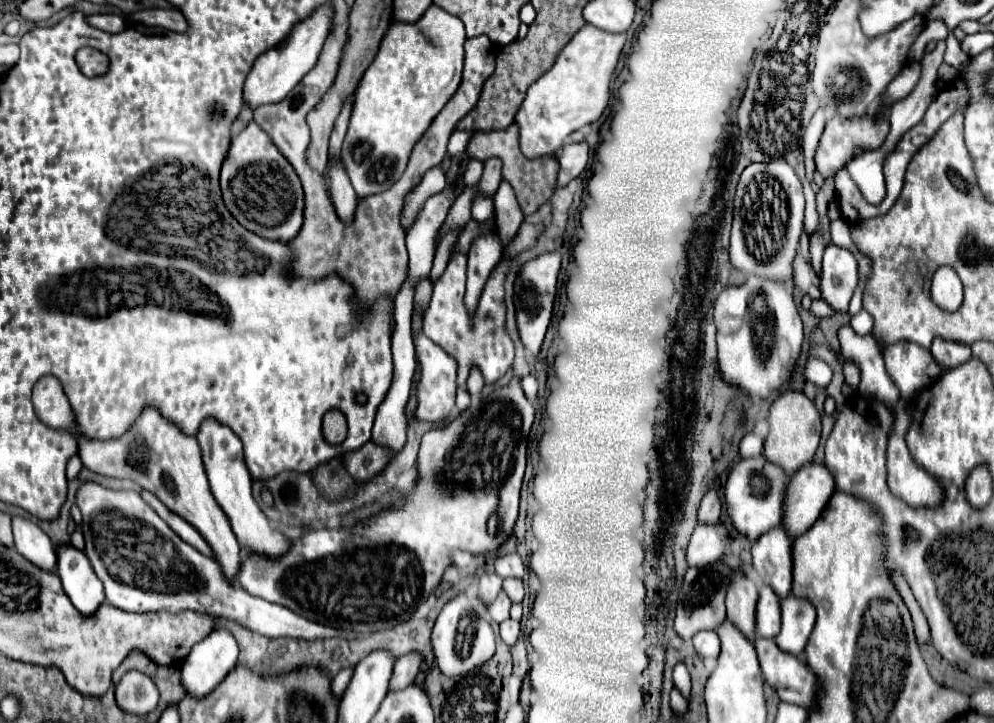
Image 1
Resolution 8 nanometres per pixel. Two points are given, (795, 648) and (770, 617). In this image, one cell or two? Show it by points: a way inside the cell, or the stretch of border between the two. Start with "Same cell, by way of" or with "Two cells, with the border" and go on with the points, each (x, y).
Two cells, with the border (774, 639), (780, 633), (781, 628), (782, 617), (780, 612), (780, 600)

